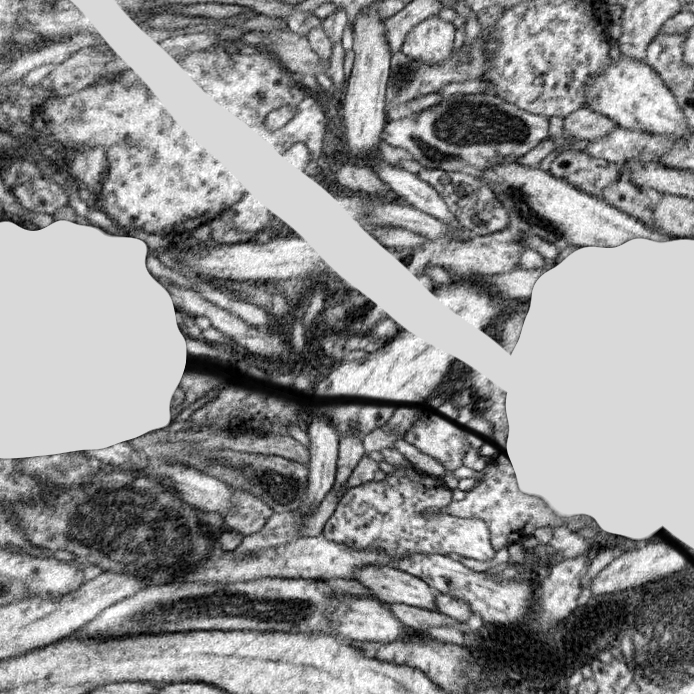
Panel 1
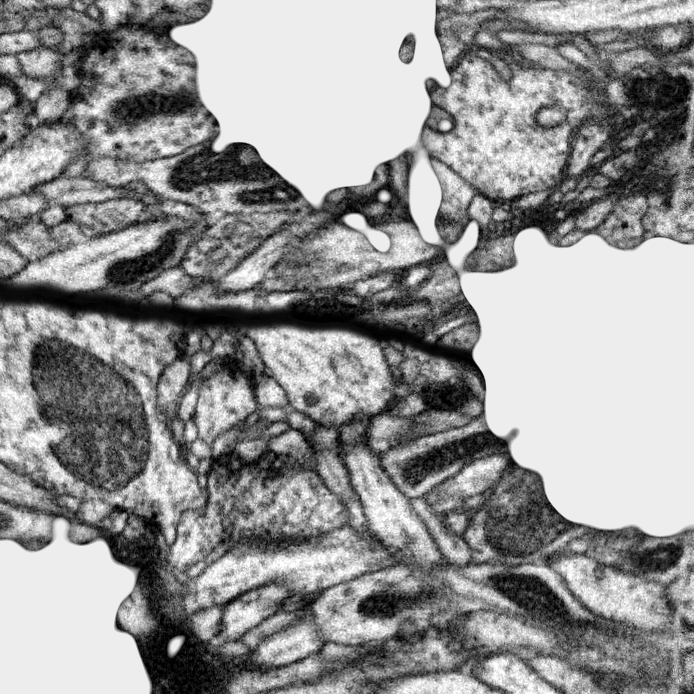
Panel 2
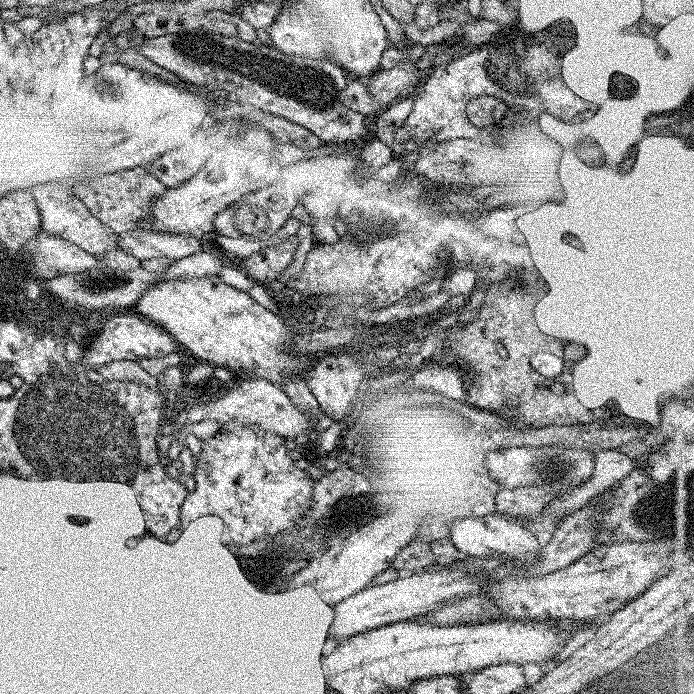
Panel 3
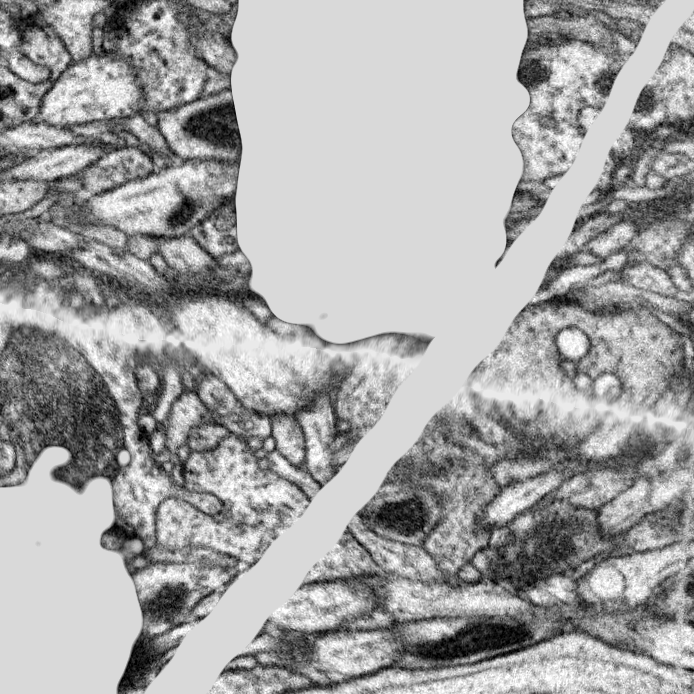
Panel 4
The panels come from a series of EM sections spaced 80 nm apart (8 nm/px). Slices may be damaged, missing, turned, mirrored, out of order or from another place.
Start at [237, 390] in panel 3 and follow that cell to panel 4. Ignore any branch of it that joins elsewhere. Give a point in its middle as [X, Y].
[220, 403]

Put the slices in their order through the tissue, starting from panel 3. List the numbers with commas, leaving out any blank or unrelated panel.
3, 4, 1, 2

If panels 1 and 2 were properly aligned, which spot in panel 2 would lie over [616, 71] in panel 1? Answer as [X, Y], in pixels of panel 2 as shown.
[73, 122]

